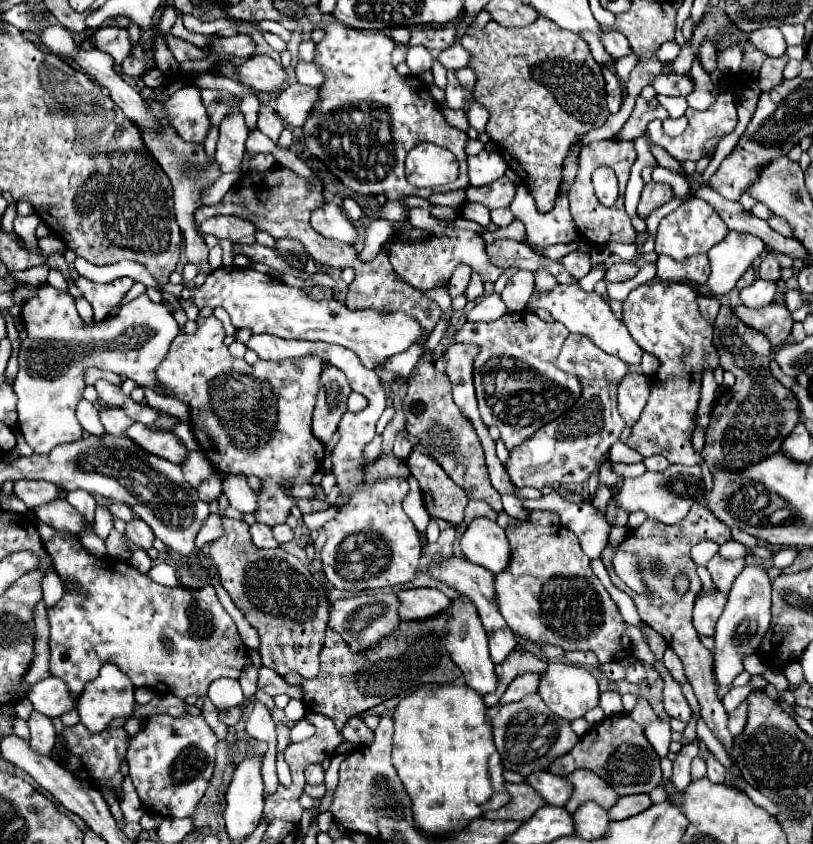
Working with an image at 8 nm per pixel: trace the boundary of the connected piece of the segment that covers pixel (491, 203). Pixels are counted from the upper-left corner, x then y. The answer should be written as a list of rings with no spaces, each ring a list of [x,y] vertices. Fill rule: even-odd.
[[[504,176],[498,182],[492,182],[490,186],[480,186],[480,188],[468,188],[468,200],[482,202],[490,210],[496,208],[508,208],[510,202],[514,200],[516,186]]]

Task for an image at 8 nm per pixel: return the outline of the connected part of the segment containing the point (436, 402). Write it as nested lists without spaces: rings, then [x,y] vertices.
[[[430,350],[422,356],[416,368],[418,374],[408,382],[408,394],[404,398],[408,434],[422,440],[424,452],[434,456],[434,460],[446,470],[446,474],[454,480],[454,484],[466,492],[470,500],[484,500],[496,512],[500,512],[502,510],[500,494],[490,484],[480,440],[476,436],[474,426],[468,422],[468,418],[458,410],[458,406],[452,400],[450,380],[434,370]]]

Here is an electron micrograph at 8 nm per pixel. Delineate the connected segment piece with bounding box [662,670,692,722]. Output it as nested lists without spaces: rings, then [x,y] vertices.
[[[662,670],[662,678],[664,678],[664,712],[670,718],[676,720],[690,720],[690,706],[686,702],[686,698],[682,696],[682,690],[678,686],[678,682],[674,682],[674,678],[670,676],[668,670]]]

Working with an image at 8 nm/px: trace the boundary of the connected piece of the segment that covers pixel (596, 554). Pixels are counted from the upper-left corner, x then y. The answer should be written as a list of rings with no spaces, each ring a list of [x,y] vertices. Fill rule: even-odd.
[[[552,492],[542,500],[522,500],[522,504],[530,510],[556,510],[562,524],[578,536],[582,550],[590,558],[600,558],[600,552],[608,544],[610,524],[606,522],[606,516],[592,504],[570,504],[562,500],[558,492]]]

